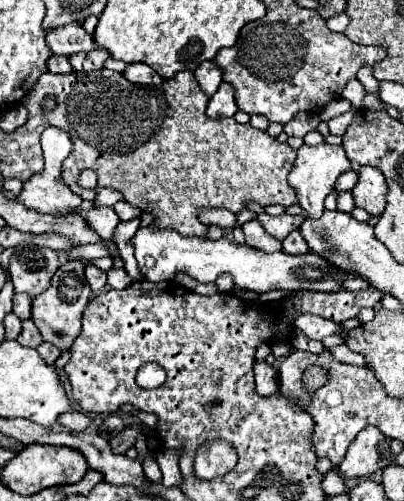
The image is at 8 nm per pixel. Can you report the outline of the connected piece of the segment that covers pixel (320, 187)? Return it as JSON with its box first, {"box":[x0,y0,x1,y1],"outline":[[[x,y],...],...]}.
{"box":[288,144,350,218],"outline":[[[320,144],[320,146],[302,146],[298,150],[298,158],[294,162],[294,168],[288,176],[290,186],[296,190],[298,204],[304,210],[304,216],[308,218],[320,218],[324,212],[324,198],[334,190],[336,178],[344,172],[350,170],[350,160],[344,152],[342,146],[330,146],[330,144]]]}

